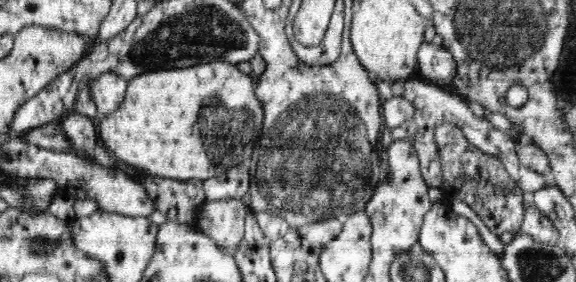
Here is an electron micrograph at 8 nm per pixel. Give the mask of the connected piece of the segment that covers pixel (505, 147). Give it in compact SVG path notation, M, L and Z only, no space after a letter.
M412 78L390 81L373 79L373 81L378 88L381 98L403 97L415 105L415 119L413 120L415 134L407 138L407 140L411 141L415 148L420 161L421 174L429 187L440 187L443 181L443 170L434 134L435 130L439 126L442 126L443 123L453 123L476 148L495 156L503 164L503 167L511 175L511 178L517 182L519 188L521 188L524 201L533 201L537 190L541 190L541 188L545 188L545 186L553 183L550 177L537 174L535 170L531 170L520 164L514 140L501 132L501 130L496 130L486 118L479 118L469 108L468 101L462 96L445 92L433 82L426 83L425 81Z

